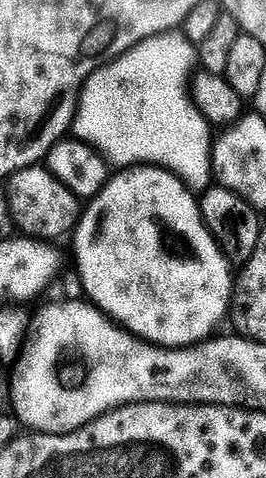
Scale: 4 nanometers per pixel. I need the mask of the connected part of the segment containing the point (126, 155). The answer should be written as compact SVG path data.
M182 34L149 36L140 46L95 70L82 86L72 132L118 170L131 166L157 166L174 173L191 192L201 194L212 184L212 125L202 116L192 95L196 48Z

